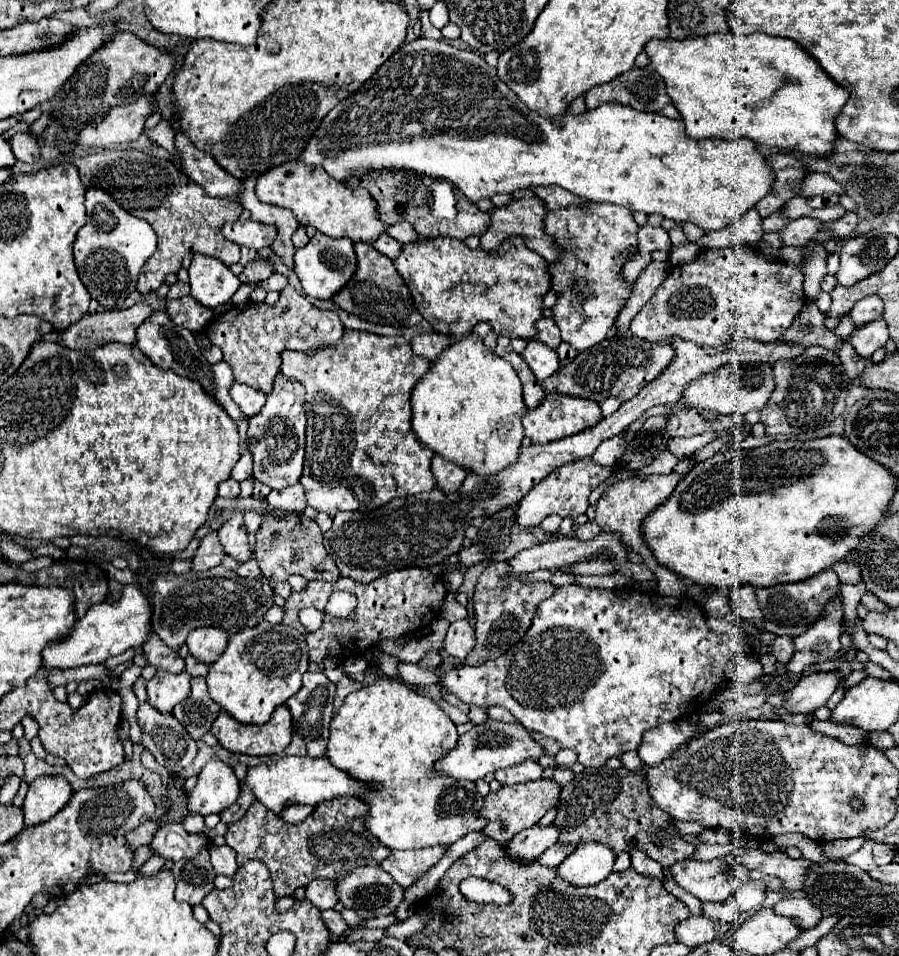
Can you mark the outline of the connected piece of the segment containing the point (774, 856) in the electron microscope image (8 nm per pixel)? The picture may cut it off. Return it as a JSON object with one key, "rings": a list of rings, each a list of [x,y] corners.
{"rings":[[[736,849],[734,857],[750,871],[756,869],[766,875],[778,877],[790,893],[802,889],[804,873],[812,865],[812,861],[806,861],[806,859],[790,859],[780,849],[774,853],[766,853],[762,849]]]}

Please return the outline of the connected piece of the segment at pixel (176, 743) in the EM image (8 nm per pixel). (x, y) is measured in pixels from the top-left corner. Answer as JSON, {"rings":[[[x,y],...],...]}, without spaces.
{"rings":[[[140,703],[136,719],[142,729],[142,745],[170,775],[176,775],[194,761],[196,741],[172,713],[160,713],[150,703]]]}

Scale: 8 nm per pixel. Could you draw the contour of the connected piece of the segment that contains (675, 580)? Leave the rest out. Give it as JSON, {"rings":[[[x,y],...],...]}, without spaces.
{"rings":[[[668,473],[668,475],[648,475],[648,477],[630,477],[630,479],[622,479],[610,487],[604,489],[604,493],[600,495],[598,503],[596,503],[596,523],[600,525],[602,531],[616,531],[622,535],[624,541],[630,543],[630,549],[640,553],[644,557],[646,567],[656,575],[658,581],[658,593],[664,595],[684,595],[684,585],[680,581],[680,577],[672,571],[668,571],[664,565],[656,565],[656,559],[650,551],[650,547],[644,541],[644,533],[642,533],[642,523],[644,519],[656,511],[674,491],[674,487],[678,485],[682,477],[678,473]]]}

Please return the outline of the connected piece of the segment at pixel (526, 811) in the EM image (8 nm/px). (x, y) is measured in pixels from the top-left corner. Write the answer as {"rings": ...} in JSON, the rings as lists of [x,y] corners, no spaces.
{"rings":[[[548,779],[526,781],[520,785],[504,785],[498,793],[488,793],[484,799],[484,807],[480,811],[480,817],[488,819],[484,833],[498,843],[506,843],[518,831],[538,823],[546,811],[556,807],[558,797],[560,797],[560,785],[556,785],[554,781],[548,781]]]}

